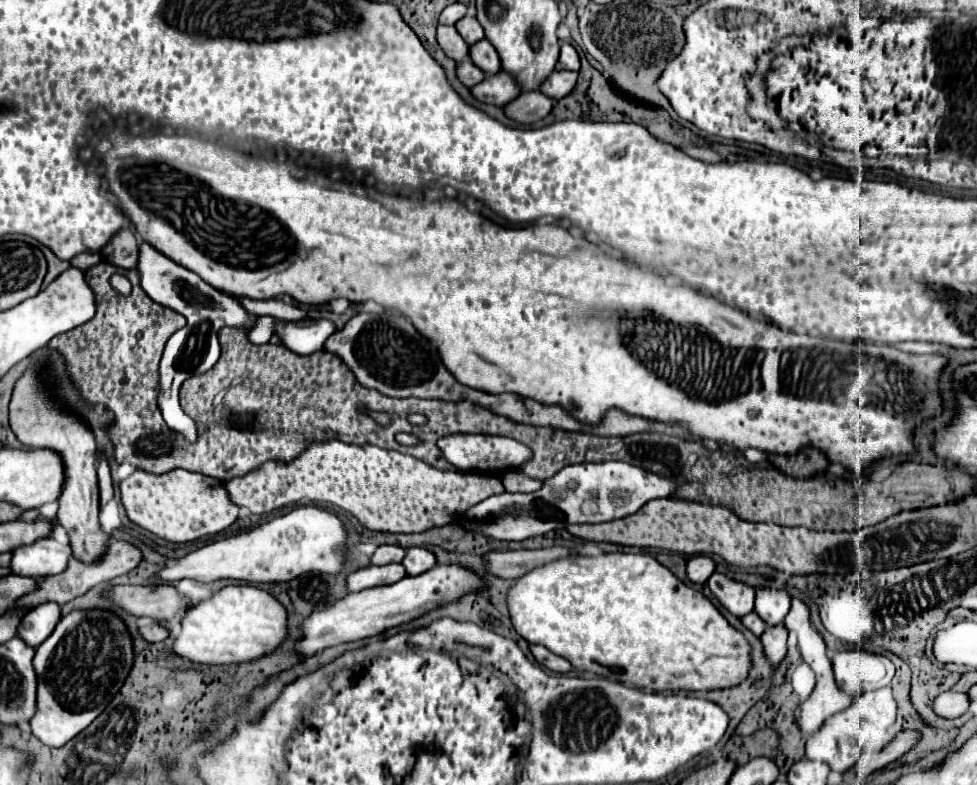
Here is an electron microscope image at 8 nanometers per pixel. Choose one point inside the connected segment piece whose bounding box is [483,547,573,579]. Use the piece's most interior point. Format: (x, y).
(506, 564)

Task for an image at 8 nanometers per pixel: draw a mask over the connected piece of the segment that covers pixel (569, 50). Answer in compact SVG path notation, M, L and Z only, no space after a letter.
M569 43L561 45L561 55L559 55L559 61L557 61L555 69L579 71L579 55L577 55L577 51L575 51L573 45L569 45Z

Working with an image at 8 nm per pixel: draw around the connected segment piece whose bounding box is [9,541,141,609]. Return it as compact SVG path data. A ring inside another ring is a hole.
M113 541L113 543L107 545L107 549L105 549L105 553L101 555L99 561L83 563L83 561L71 557L71 559L69 559L69 565L67 565L67 569L65 569L63 573L33 577L35 583L37 583L35 591L31 591L31 593L19 597L19 599L13 603L13 607L9 607L9 609L33 609L33 607L37 607L37 605L41 605L41 603L47 603L47 601L55 601L55 603L63 605L63 603L71 601L71 599L75 599L75 597L85 595L91 587L95 587L95 585L99 585L99 583L105 583L105 581L111 581L113 577L119 577L119 575L129 573L131 569L135 569L135 567L139 565L139 561L141 561L141 551L139 551L137 547L133 547L133 545L125 543L125 541Z

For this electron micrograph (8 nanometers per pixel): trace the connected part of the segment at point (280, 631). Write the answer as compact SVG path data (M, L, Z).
M225 585L213 597L193 603L181 615L181 631L173 641L173 651L195 663L237 663L251 661L273 651L287 629L287 613L281 603L253 585Z

